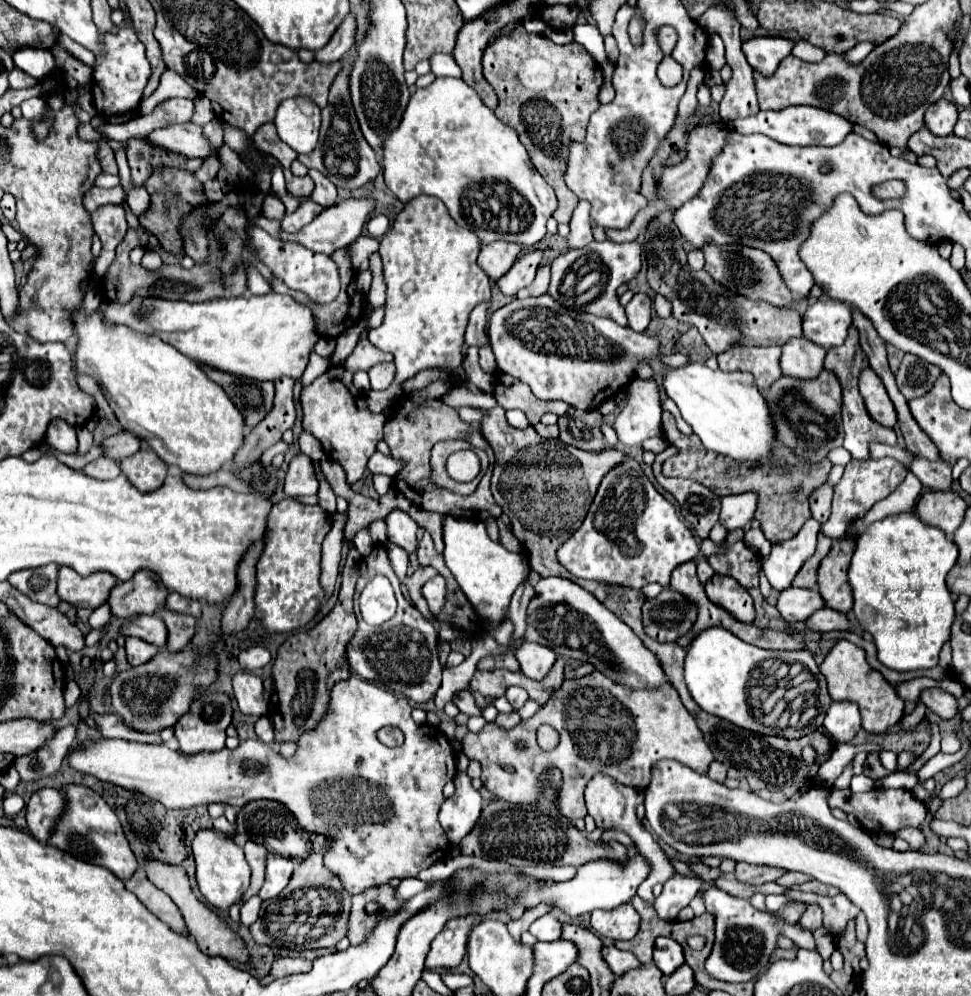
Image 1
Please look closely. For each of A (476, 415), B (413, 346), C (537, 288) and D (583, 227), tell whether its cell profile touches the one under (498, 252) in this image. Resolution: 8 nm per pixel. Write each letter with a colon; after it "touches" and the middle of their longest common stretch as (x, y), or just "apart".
A: apart
B: touches (479, 265)
C: apart
D: apart

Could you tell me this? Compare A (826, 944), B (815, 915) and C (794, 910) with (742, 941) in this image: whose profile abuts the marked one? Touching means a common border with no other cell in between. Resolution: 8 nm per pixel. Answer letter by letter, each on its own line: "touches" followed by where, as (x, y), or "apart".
A: touches (814, 940)
B: touches (805, 927)
C: touches (787, 921)

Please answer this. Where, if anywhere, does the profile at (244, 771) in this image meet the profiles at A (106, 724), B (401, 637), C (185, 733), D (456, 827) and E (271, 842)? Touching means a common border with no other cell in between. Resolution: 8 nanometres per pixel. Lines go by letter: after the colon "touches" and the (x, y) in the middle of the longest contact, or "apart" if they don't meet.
A: touches (133, 740)
B: touches (381, 686)
C: touches (200, 752)
D: touches (441, 825)
E: touches (285, 806)

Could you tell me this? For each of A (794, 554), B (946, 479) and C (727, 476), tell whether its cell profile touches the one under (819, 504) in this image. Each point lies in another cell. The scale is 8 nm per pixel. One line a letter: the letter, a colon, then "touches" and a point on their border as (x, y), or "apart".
A: touches (816, 520)
B: apart
C: touches (808, 498)

